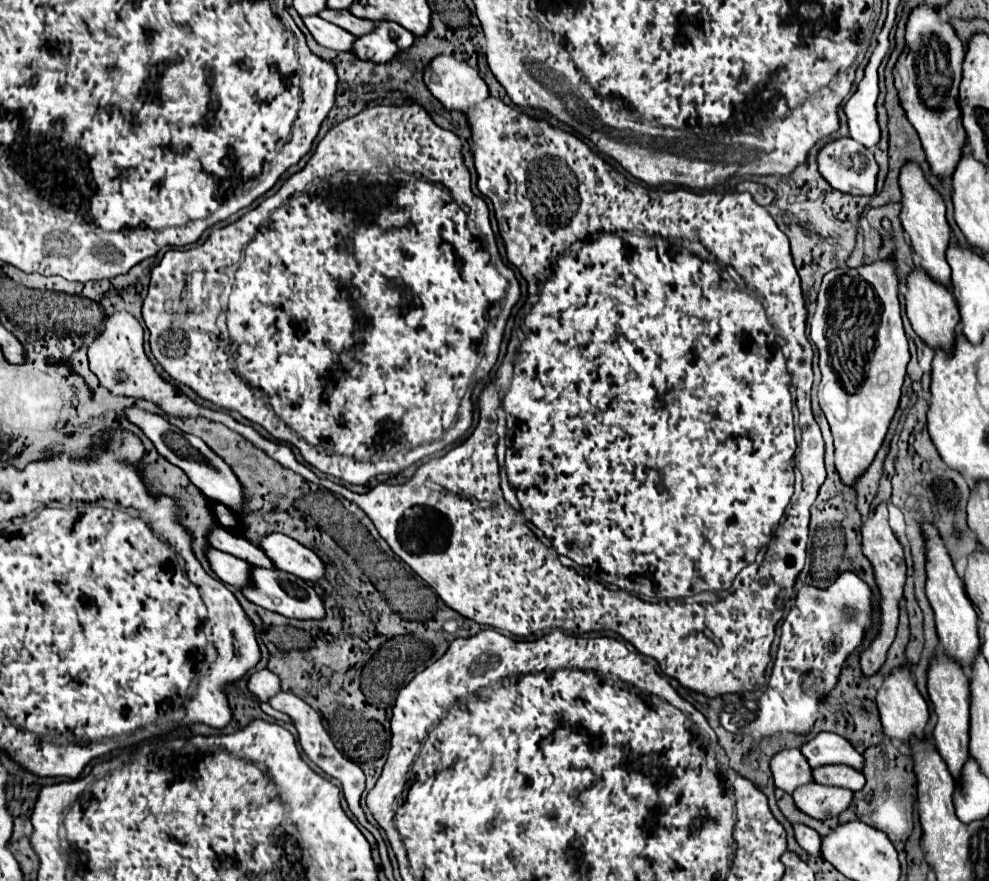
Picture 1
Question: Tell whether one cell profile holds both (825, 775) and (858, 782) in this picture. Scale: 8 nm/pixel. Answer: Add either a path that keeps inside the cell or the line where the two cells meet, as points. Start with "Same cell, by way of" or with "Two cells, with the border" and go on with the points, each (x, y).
Same cell, by way of (841, 779)

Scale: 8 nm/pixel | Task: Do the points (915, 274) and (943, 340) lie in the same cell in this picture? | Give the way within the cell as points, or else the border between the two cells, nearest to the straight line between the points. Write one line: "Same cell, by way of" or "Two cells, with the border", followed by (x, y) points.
Same cell, by way of (927, 292)

